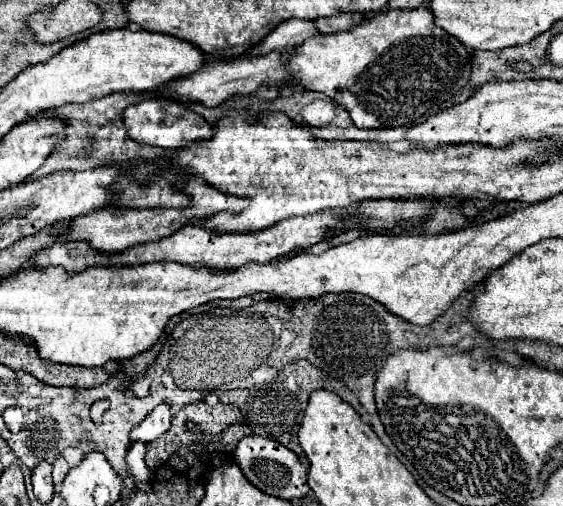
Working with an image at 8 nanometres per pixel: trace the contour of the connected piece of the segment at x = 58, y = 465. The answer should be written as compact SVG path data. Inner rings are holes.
M59 456L59 458L53 462L53 482L55 482L55 486L59 486L59 484L65 480L67 472L69 472L69 466L67 466L65 458Z

